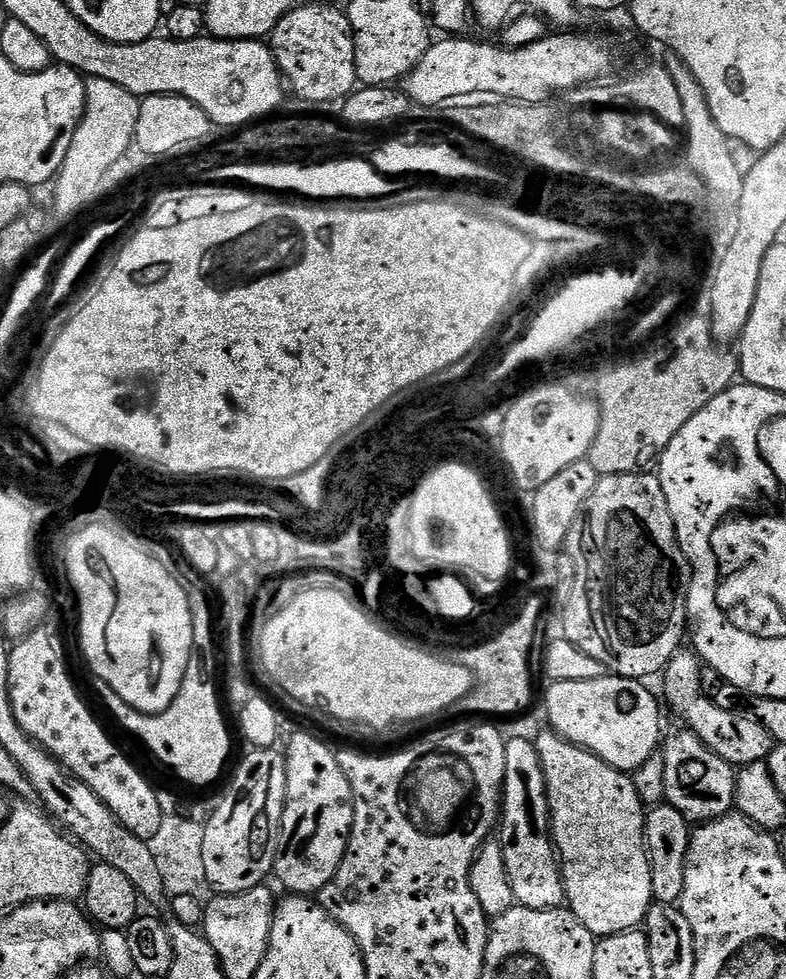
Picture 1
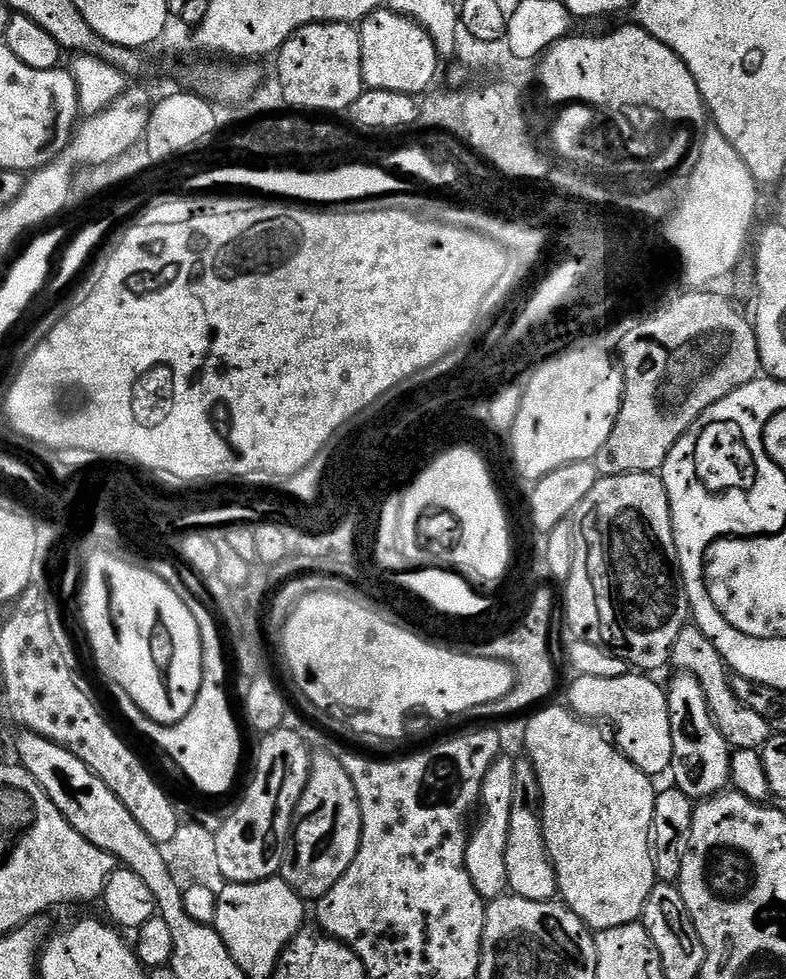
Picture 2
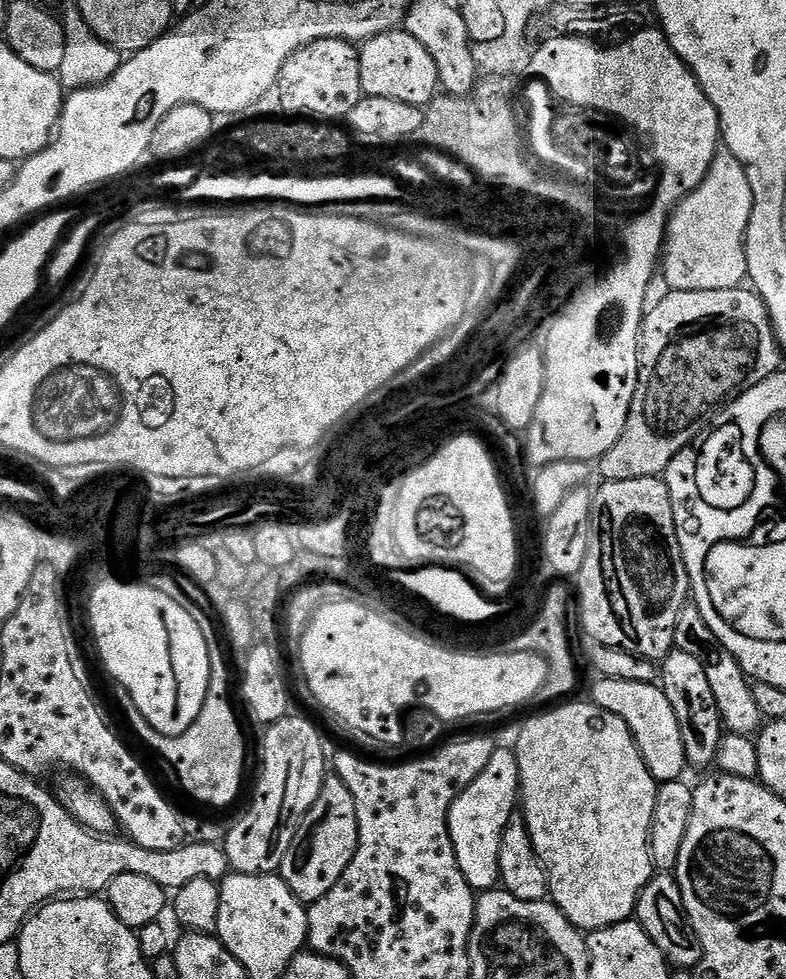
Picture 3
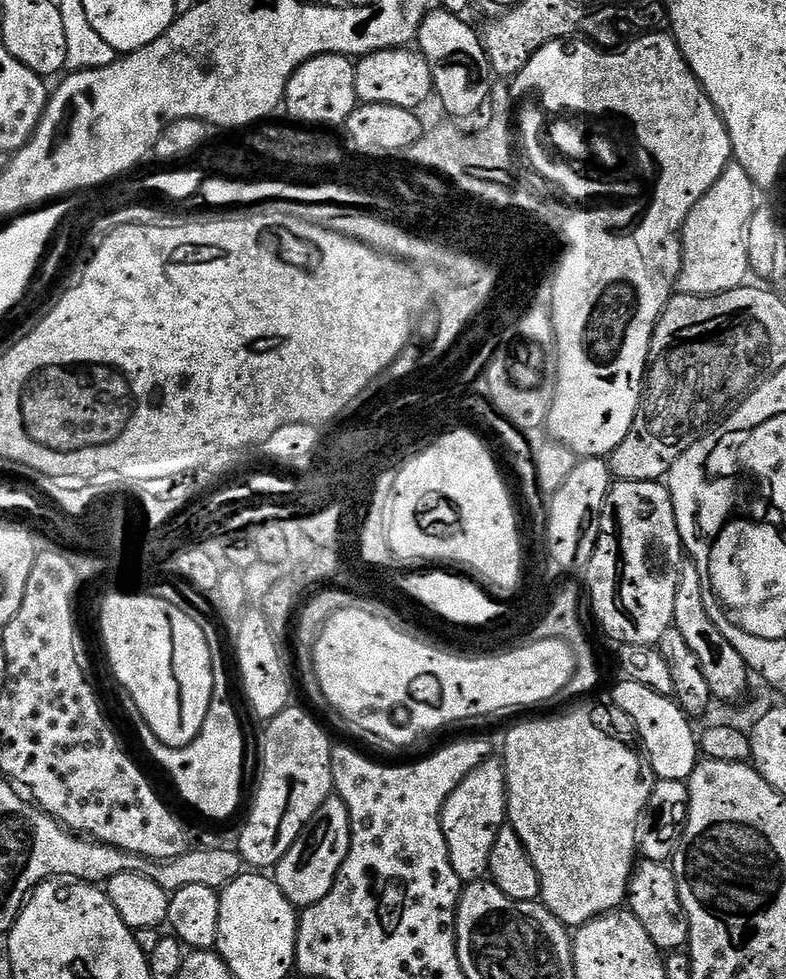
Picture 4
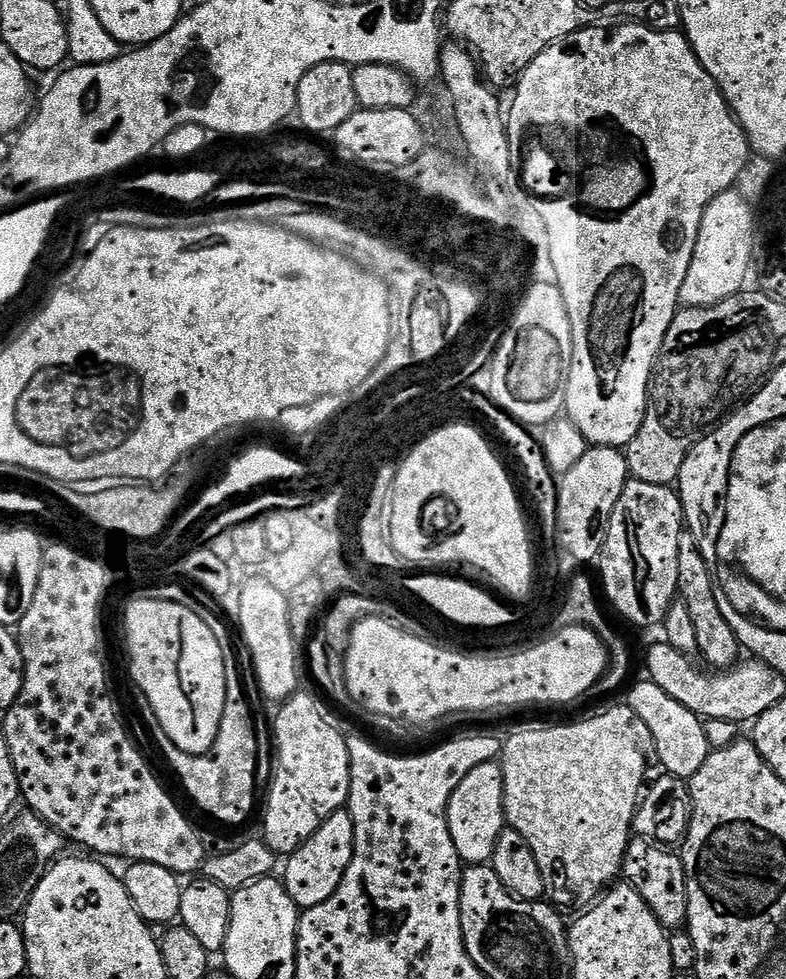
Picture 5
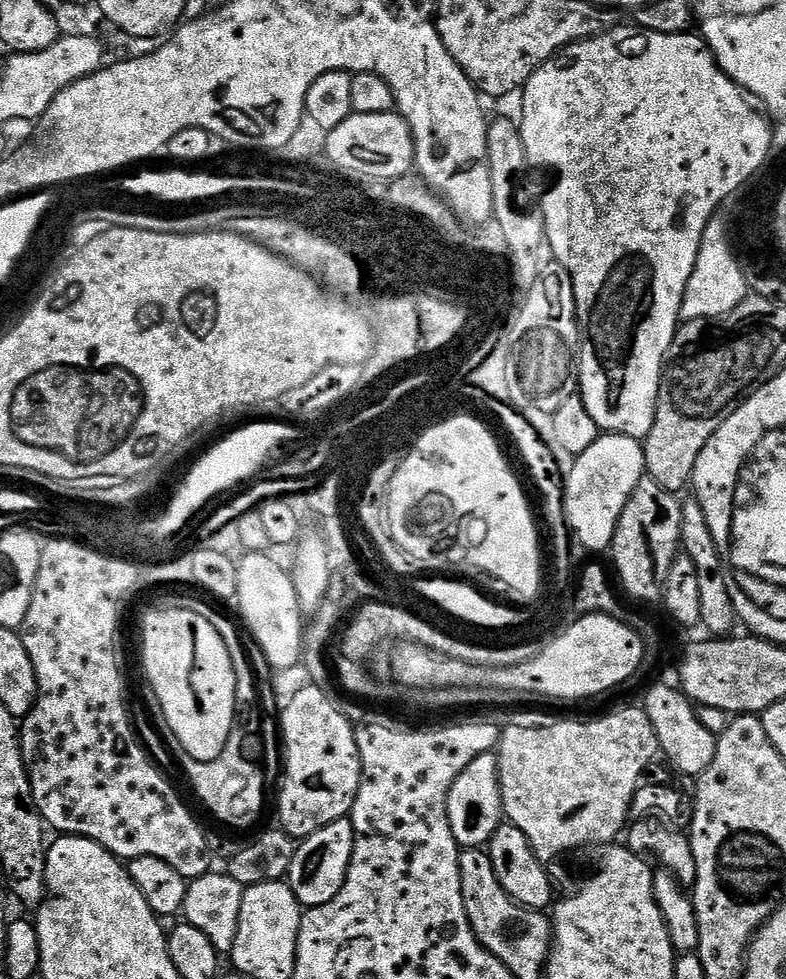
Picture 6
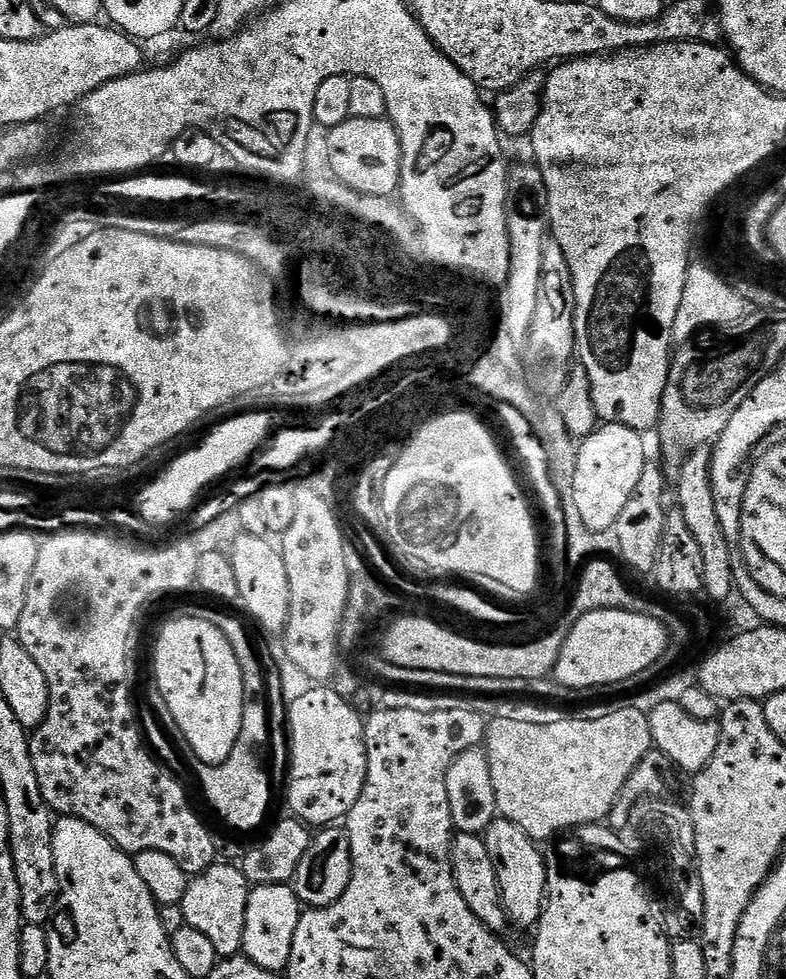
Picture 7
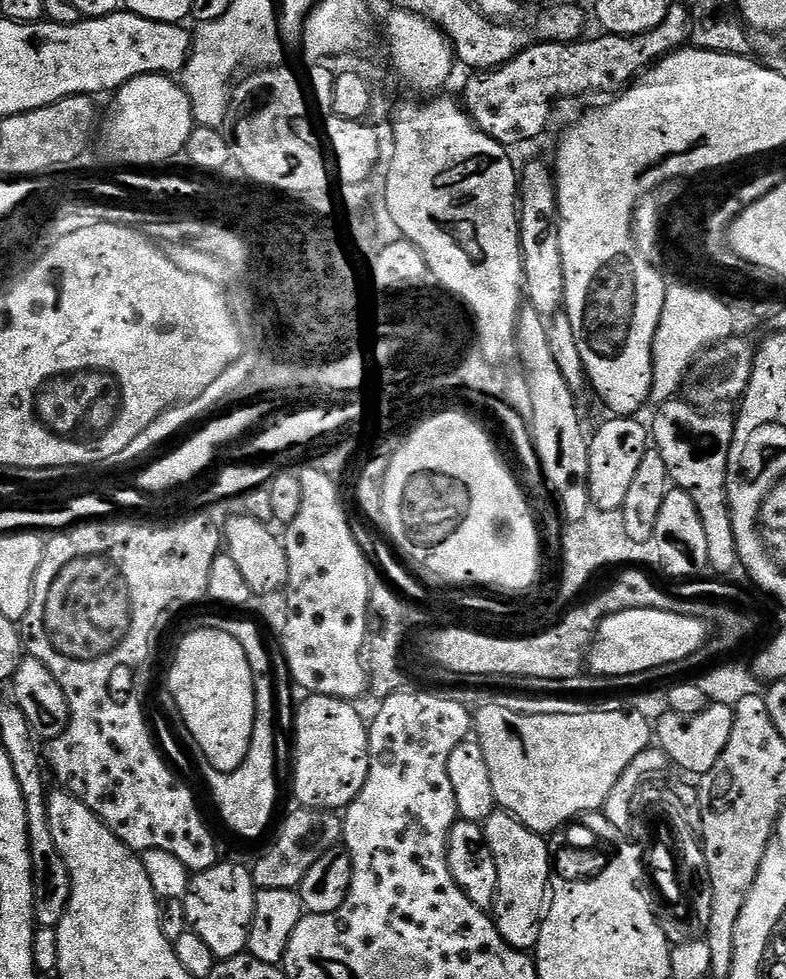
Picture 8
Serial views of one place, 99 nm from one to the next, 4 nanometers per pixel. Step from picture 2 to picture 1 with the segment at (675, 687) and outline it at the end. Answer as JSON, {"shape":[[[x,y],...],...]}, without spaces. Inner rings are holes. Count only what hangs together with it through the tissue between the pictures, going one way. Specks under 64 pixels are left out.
{"shape":[[[691,730],[663,749],[665,764],[664,795],[667,803],[679,809],[690,822],[707,822],[729,815],[736,802],[737,769],[718,755]]]}

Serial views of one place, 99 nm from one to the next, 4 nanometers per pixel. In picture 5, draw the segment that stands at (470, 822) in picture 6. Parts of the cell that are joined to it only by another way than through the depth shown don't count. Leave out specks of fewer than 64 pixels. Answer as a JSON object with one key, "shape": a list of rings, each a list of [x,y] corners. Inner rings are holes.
{"shape":[[[496,760],[482,766],[474,766],[448,803],[450,838],[454,838],[454,850],[458,850],[465,865],[488,864],[494,854],[494,846],[504,832],[504,770]]]}

